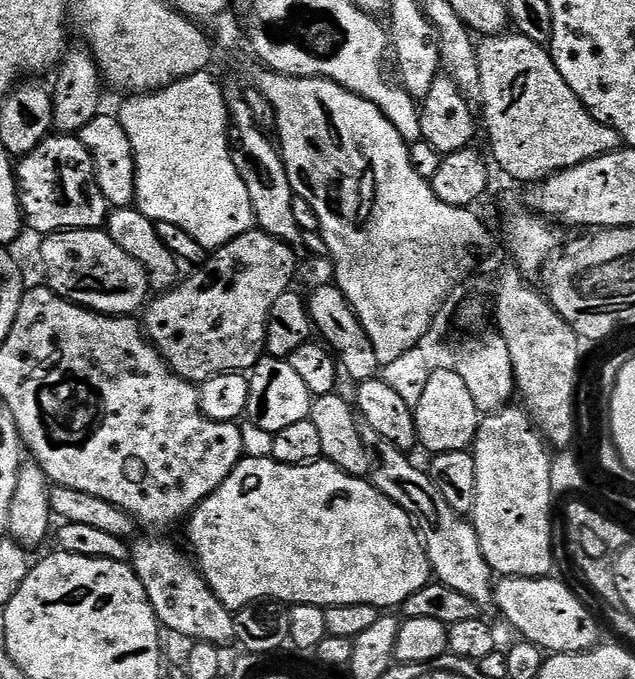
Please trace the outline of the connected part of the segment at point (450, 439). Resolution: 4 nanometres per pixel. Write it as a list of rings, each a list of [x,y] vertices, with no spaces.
[[[448,366],[437,367],[430,374],[430,382],[426,382],[422,399],[414,406],[414,415],[419,447],[424,447],[428,454],[435,454],[471,449],[476,442],[476,432],[480,429],[482,410],[474,406],[474,397],[466,387],[466,382],[462,382],[462,378],[456,373],[455,367]]]

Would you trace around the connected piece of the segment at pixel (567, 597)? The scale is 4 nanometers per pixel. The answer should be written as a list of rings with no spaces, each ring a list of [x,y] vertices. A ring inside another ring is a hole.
[[[506,576],[495,585],[496,608],[521,633],[523,639],[539,644],[545,653],[587,652],[597,647],[596,620],[592,612],[557,578]]]

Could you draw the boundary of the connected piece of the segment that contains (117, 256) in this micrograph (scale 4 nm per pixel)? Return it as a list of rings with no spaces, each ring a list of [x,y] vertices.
[[[69,228],[66,232],[47,233],[41,240],[44,240],[40,244],[44,268],[60,295],[75,298],[84,307],[107,316],[136,314],[149,303],[148,271],[129,249],[118,246],[107,231]]]

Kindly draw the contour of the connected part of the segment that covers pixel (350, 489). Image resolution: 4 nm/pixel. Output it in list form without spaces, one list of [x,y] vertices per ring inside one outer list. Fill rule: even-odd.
[[[245,455],[226,482],[187,517],[187,524],[191,555],[210,590],[230,610],[257,602],[313,604],[323,609],[365,604],[396,610],[434,576],[408,511],[386,498],[371,479],[352,476],[323,458],[312,464],[283,464],[271,456]]]

